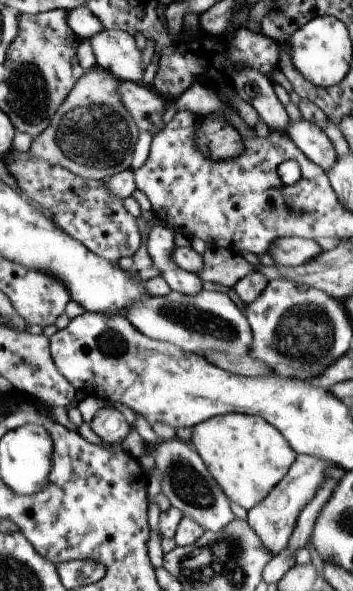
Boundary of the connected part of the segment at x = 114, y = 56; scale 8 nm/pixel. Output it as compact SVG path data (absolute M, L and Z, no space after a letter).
M103 29L91 40L86 40L91 45L96 65L105 70L110 70L121 81L133 81L141 83L141 78L145 76L145 62L143 62L143 52L141 51L141 40L136 36L131 36L129 32Z

